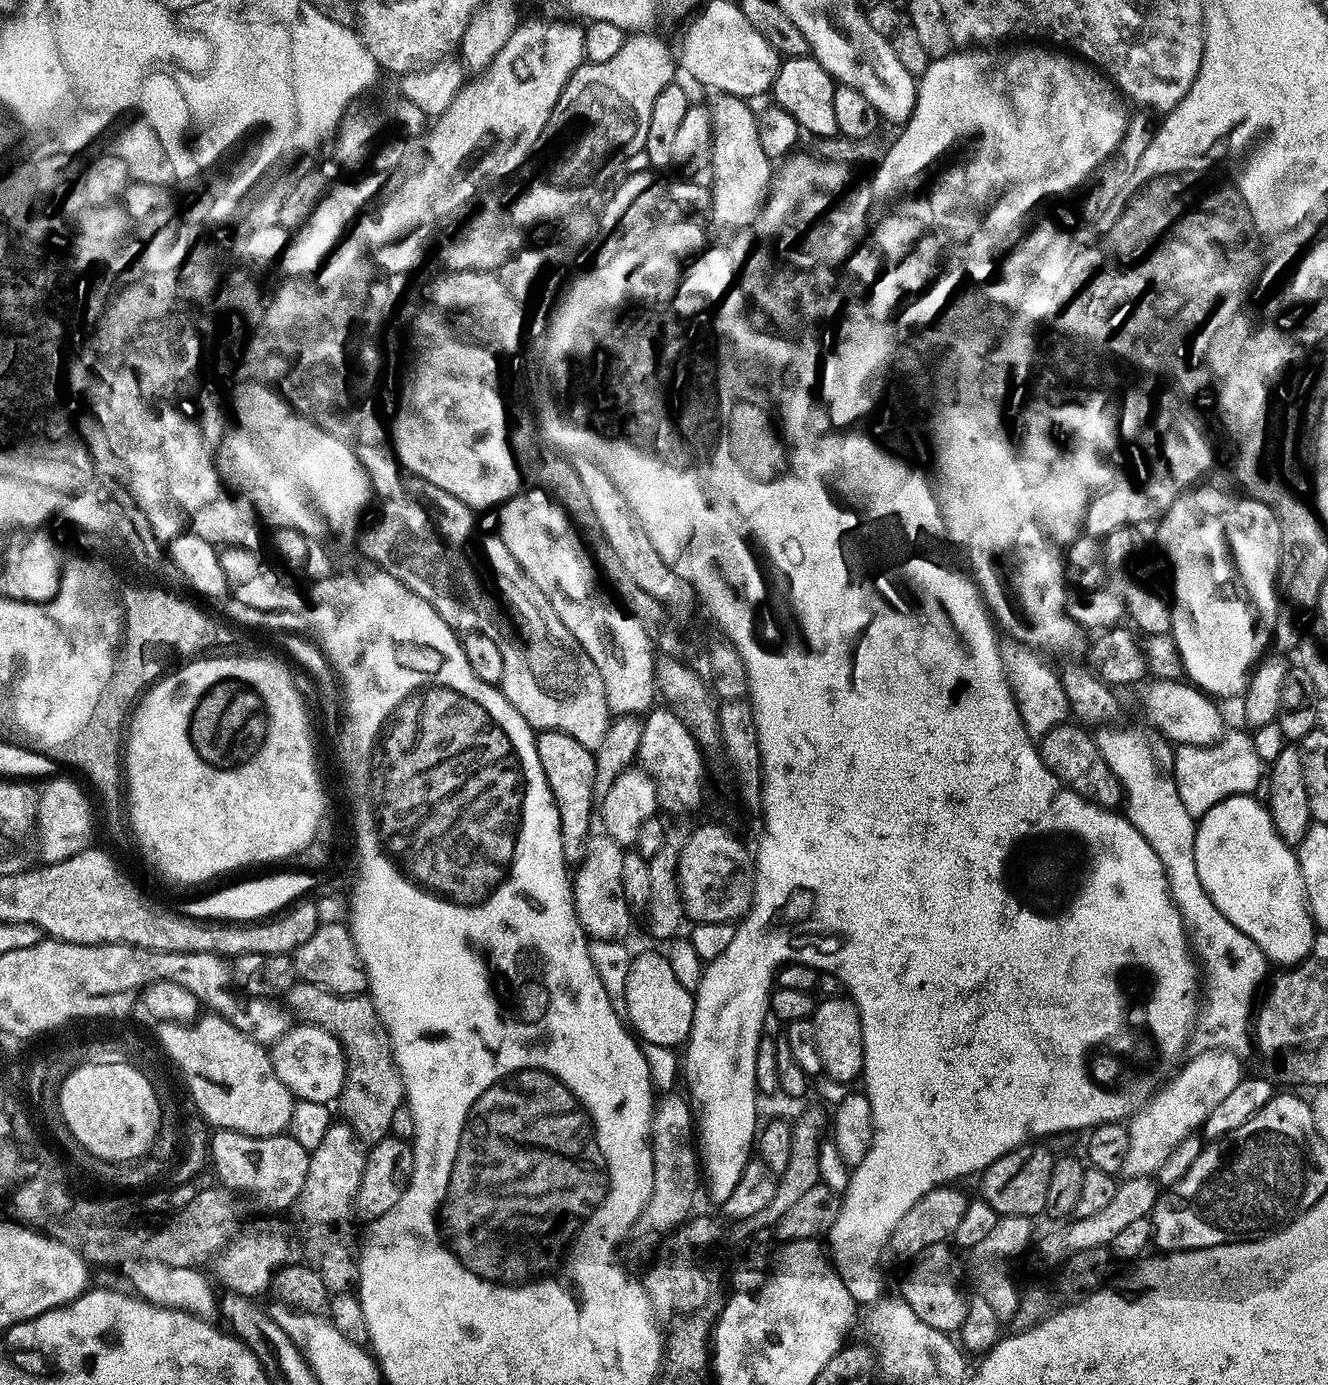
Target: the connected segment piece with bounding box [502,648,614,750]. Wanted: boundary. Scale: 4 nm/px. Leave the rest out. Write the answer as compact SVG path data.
M503 648L502 654L502 662L504 663L502 691L504 696L514 706L514 710L518 710L518 714L522 714L522 718L526 718L526 722L533 730L537 733L561 732L562 734L570 734L570 738L582 742L582 746L593 750L602 746L602 741L606 739L608 728L614 719L606 702L606 686L602 680L590 682L588 694L578 698L570 706L566 706L564 702L554 702L554 700L546 698L538 690L536 682L530 680L530 672L528 672L526 664L522 664L522 660L510 648Z

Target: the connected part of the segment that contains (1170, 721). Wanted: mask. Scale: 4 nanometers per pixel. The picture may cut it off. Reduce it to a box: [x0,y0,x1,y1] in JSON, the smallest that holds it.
[1144,682,1226,748]

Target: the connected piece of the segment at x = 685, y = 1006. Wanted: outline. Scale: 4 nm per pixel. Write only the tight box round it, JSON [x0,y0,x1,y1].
[626,952,696,1049]

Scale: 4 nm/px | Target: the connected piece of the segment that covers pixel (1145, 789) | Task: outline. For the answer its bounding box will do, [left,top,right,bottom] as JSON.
[1099,731,1269,1054]

